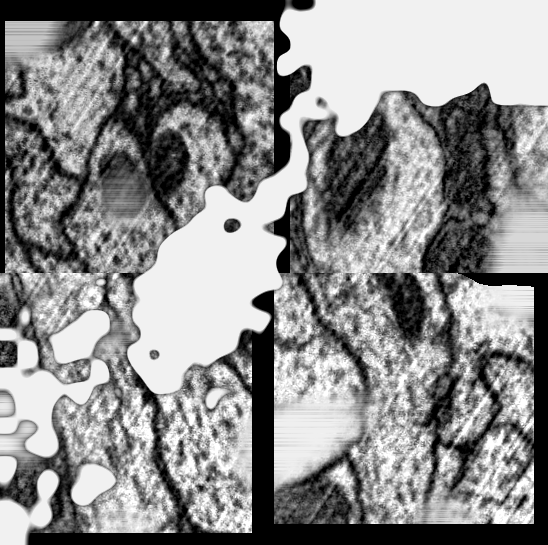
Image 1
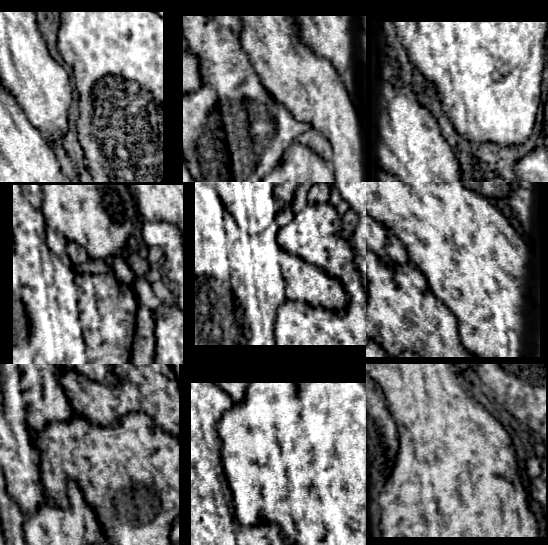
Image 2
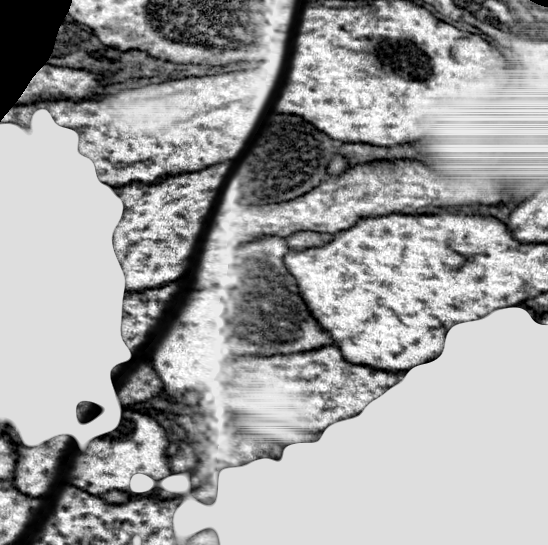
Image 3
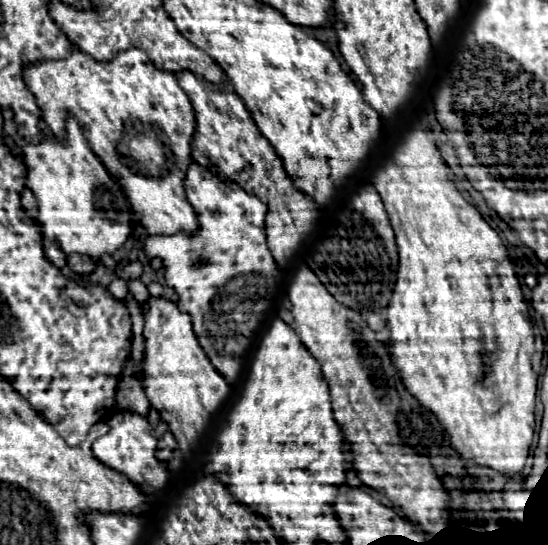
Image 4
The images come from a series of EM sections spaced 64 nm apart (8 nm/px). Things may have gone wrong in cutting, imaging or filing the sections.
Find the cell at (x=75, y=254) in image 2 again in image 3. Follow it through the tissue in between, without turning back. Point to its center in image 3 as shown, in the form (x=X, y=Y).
(x=183, y=463)

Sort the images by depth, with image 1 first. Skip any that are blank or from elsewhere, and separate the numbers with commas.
1, 3, 4, 2

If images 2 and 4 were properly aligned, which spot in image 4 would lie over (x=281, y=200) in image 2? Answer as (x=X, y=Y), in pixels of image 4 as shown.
(x=99, y=413)

